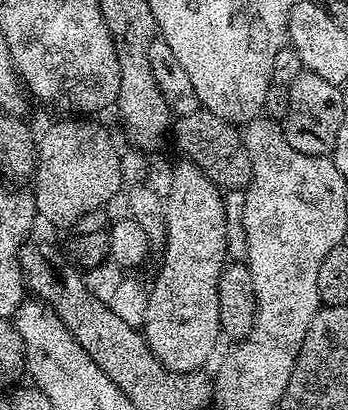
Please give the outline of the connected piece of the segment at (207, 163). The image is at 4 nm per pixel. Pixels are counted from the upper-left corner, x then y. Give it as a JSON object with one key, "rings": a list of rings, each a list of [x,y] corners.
{"rings":[[[200,107],[193,115],[178,118],[173,125],[173,141],[179,144],[182,156],[191,161],[220,190],[246,190],[251,184],[251,160],[242,132],[232,122],[221,119]]]}

